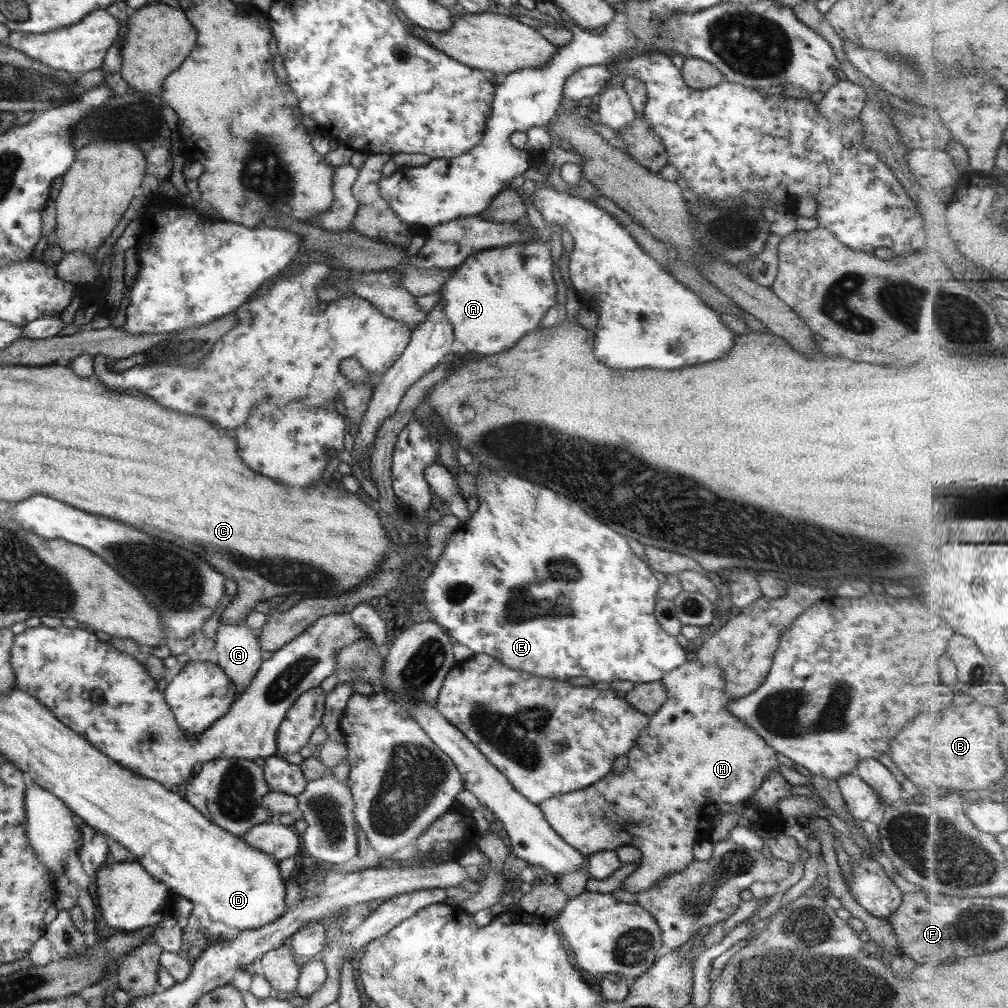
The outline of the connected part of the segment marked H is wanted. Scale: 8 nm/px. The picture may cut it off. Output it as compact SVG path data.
M697 660L687 661L663 674L659 681L666 688L665 702L656 714L648 717L642 732L637 735L626 754L628 763L623 771L616 775L610 771L585 788L547 798L537 804L557 836L579 854L586 856L600 850L613 851L625 845L639 850L638 867L622 882L624 892L641 892L668 874L684 869L693 859L693 844L708 840L711 821L719 811L738 802L745 804L761 786L765 775L769 771L777 771L779 765L775 759L776 752L726 709L733 698L724 693L719 667L701 664Z

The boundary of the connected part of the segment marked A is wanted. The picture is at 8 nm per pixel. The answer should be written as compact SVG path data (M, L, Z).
M541 240L493 247L466 256L441 285L437 302L442 307L443 315L451 323L454 339L461 342L467 352L477 352L485 356L513 348L521 336L537 328L547 310L556 304L557 290L551 274L553 265L549 247Z

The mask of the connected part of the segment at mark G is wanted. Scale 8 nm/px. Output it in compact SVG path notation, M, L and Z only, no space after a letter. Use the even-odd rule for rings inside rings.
M244 622L219 623L215 631L215 666L219 666L234 684L238 696L248 687L262 662L257 633L257 630L247 628Z

